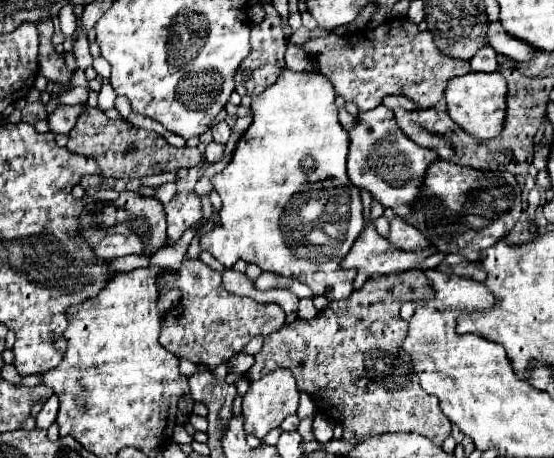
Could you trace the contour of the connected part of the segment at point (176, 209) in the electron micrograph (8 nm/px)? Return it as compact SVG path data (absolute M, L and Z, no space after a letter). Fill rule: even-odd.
M177 192L169 204L163 206L167 218L167 242L165 246L173 246L179 242L183 232L195 226L203 218L201 198L195 192Z

